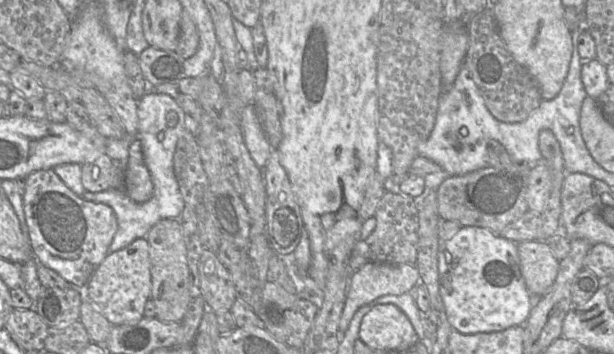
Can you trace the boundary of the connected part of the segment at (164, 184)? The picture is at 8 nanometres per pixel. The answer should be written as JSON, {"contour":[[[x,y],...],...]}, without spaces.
{"contour":[[[148,90],[137,103],[138,132],[137,136],[145,151],[145,165],[148,168],[154,185],[154,194],[144,203],[131,200],[123,189],[108,189],[101,192],[86,191],[81,182],[81,167],[77,163],[65,163],[53,168],[65,185],[85,200],[110,206],[117,218],[117,231],[109,246],[108,254],[123,249],[138,238],[146,237],[148,231],[162,219],[179,219],[185,203],[180,193],[173,168],[173,157],[177,141],[186,129],[185,113],[177,101],[167,94]]]}

